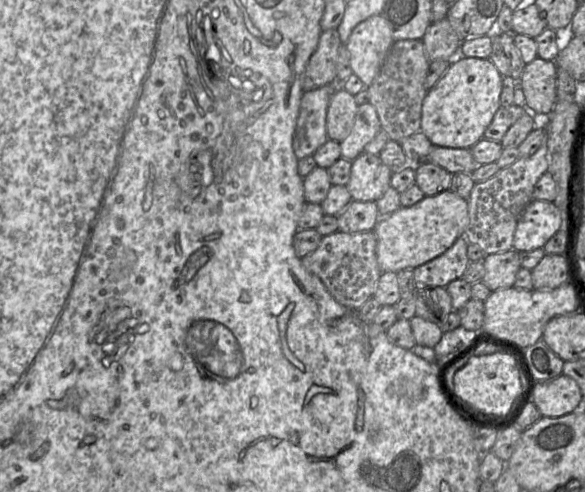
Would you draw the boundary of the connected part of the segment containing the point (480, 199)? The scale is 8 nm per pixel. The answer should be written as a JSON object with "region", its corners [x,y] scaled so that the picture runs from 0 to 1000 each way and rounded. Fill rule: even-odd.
{"region":[[[935,270],[932,274],[932,289],[921,305],[904,319],[891,319],[875,335],[855,343],[838,364],[814,372],[809,380],[805,394],[800,402],[800,433],[802,451],[793,470],[793,482],[802,496],[817,498],[829,516],[844,516],[862,512],[877,504],[879,472],[885,447],[901,421],[901,417],[913,407],[913,378],[923,360],[937,348],[937,295],[935,295]]]}

